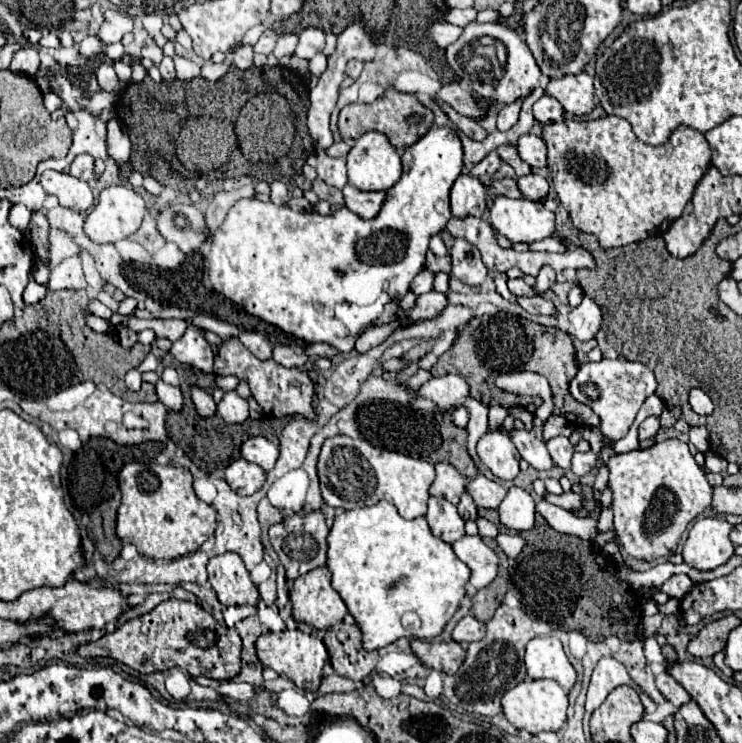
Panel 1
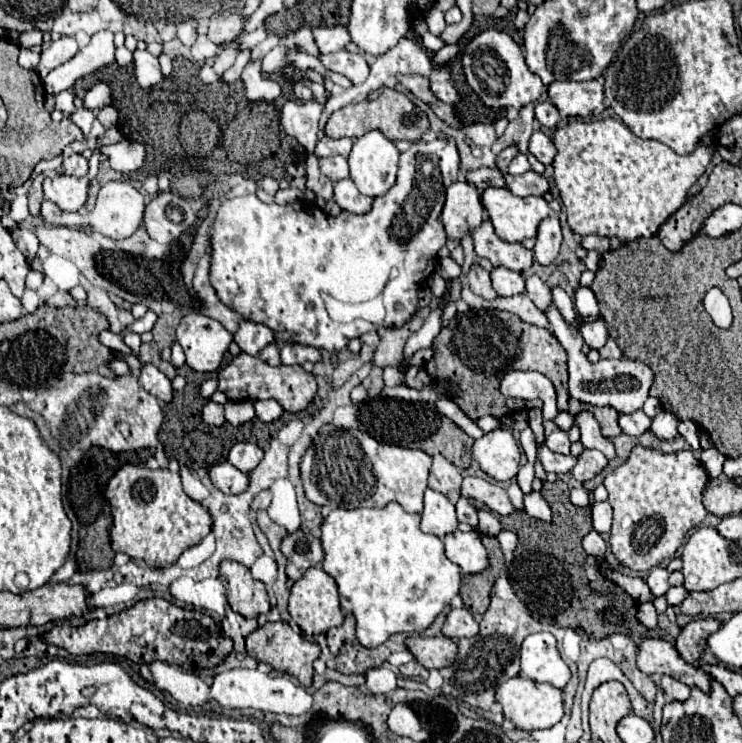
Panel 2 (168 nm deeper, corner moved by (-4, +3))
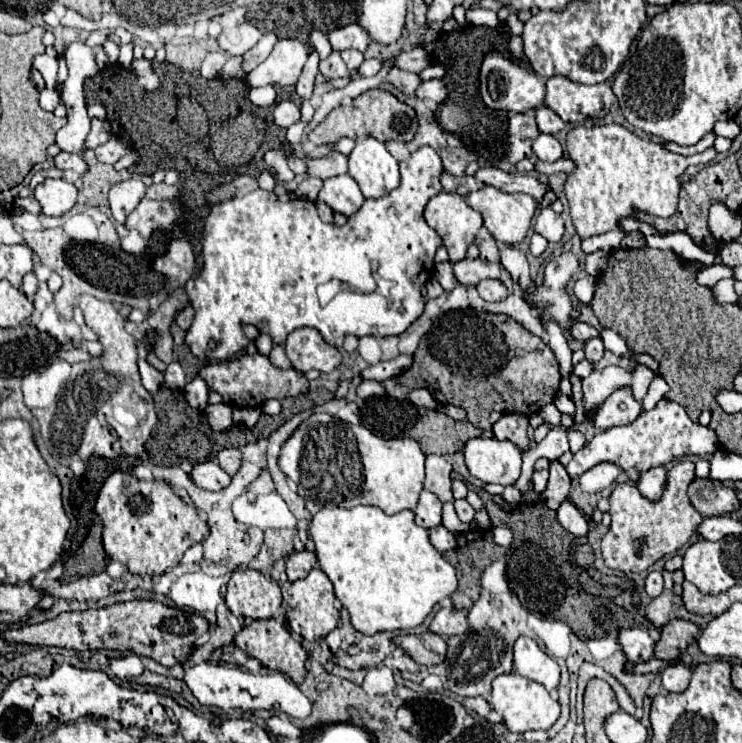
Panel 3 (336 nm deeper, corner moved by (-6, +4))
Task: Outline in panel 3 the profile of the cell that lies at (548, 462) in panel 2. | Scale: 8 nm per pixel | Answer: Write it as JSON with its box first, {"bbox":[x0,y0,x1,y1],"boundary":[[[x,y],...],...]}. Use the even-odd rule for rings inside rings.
{"bbox":[566,400,718,482],"boundary":[[[660,400],[654,410],[642,412],[632,424],[608,428],[604,434],[594,436],[584,448],[580,448],[574,454],[574,458],[566,466],[566,472],[570,474],[570,478],[578,478],[582,472],[600,462],[614,462],[630,476],[630,480],[636,482],[642,470],[668,464],[686,454],[708,456],[716,450],[718,450],[718,440],[712,428],[692,422],[680,404],[670,400]]]}

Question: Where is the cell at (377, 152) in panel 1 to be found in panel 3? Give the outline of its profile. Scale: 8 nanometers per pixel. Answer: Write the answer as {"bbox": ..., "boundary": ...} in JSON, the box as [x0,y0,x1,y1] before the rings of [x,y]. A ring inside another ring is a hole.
{"bbox":[348,136,400,198],"boundary":[[[368,136],[362,142],[356,142],[354,150],[348,156],[348,174],[358,182],[366,198],[380,198],[400,184],[398,160],[386,150],[386,144],[378,142],[374,136]]]}

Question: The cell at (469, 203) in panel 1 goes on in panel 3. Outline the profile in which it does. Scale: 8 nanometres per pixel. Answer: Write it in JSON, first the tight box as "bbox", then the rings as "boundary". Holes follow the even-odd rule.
{"bbox":[424,192,482,264],"boundary":[[[440,192],[434,196],[426,204],[424,218],[442,236],[450,254],[450,264],[464,260],[468,246],[474,242],[482,226],[480,212],[470,208],[466,198],[454,192]]]}

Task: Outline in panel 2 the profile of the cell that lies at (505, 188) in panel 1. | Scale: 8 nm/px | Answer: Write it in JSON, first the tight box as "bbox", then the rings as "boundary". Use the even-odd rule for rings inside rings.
{"bbox":[466,167,504,191],"boundary":[[[482,167],[482,169],[476,169],[476,171],[468,171],[466,173],[466,181],[472,183],[478,191],[484,191],[488,187],[504,187],[504,177],[498,169],[488,169],[488,167]]]}

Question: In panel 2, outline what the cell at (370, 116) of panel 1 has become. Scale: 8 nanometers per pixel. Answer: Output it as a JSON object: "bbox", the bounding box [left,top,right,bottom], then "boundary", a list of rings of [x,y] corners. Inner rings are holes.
{"bbox":[324,87,428,141],"boundary":[[[382,87],[382,89],[374,91],[374,93],[370,93],[366,101],[354,103],[354,105],[346,105],[346,107],[334,111],[332,117],[328,119],[326,127],[324,127],[324,133],[328,137],[332,137],[332,139],[338,139],[338,137],[358,139],[358,137],[362,137],[364,133],[368,133],[372,129],[382,131],[390,141],[400,141],[400,139],[416,141],[428,131],[428,117],[404,93],[400,93],[396,89]]]}

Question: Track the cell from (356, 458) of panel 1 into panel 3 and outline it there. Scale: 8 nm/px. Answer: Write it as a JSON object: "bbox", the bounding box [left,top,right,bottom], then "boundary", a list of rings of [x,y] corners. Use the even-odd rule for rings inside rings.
{"bbox":[280,414,424,514],"boundary":[[[312,414],[290,440],[282,446],[280,468],[298,486],[298,494],[320,506],[342,506],[352,508],[358,504],[370,504],[382,508],[386,514],[396,514],[400,510],[414,510],[416,500],[424,488],[424,452],[416,440],[386,440],[374,436],[364,426],[354,426],[334,418],[330,414]]]}

